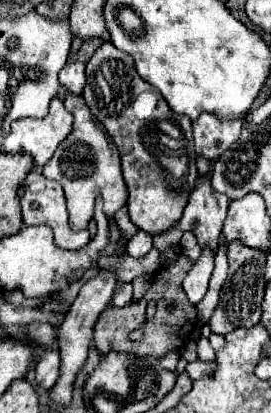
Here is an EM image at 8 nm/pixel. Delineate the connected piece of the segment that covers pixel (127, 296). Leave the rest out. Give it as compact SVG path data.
M131 283L123 284L116 294L114 294L114 298L112 298L112 304L114 306L126 306L126 304L130 304L133 300L133 286Z

